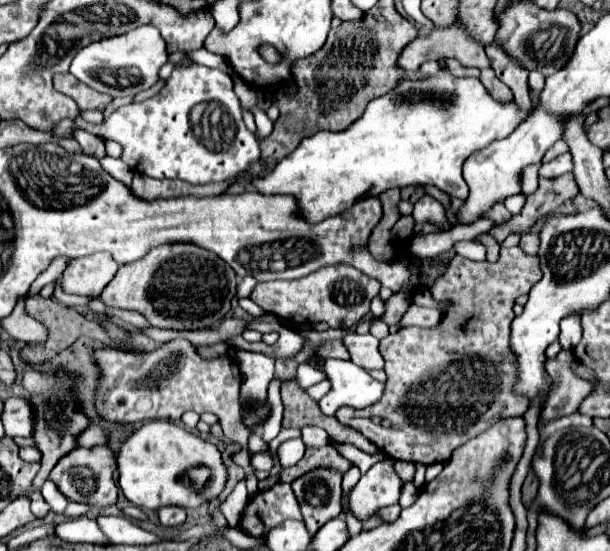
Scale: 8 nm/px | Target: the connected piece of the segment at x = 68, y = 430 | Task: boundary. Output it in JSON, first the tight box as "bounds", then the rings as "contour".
{"bounds":[23,365,89,487],"contour":[[[25,365],[23,367],[23,385],[29,391],[27,399],[35,405],[35,415],[37,415],[37,423],[35,423],[35,447],[41,449],[43,457],[41,457],[41,469],[35,477],[35,487],[41,487],[43,481],[49,477],[49,471],[53,469],[55,461],[59,461],[59,457],[63,457],[63,453],[69,453],[75,447],[75,435],[85,429],[89,425],[89,421],[85,419],[85,415],[81,411],[77,411],[73,397],[69,395],[69,387],[71,381],[63,375],[63,373],[41,373],[35,367]]]}

